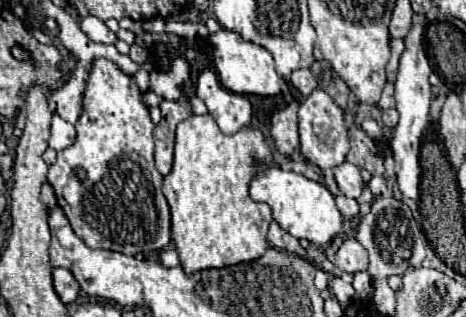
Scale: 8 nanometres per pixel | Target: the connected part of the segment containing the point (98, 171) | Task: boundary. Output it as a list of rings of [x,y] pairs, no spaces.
[[[97,58],[91,66],[83,114],[75,122],[77,140],[73,146],[57,152],[57,162],[49,166],[47,180],[55,190],[57,204],[71,222],[73,232],[91,250],[115,250],[121,254],[135,256],[139,252],[155,252],[171,242],[171,216],[169,206],[163,196],[163,176],[155,168],[153,160],[153,128],[149,118],[149,108],[141,98],[135,76],[125,74],[117,64],[107,58]]]

